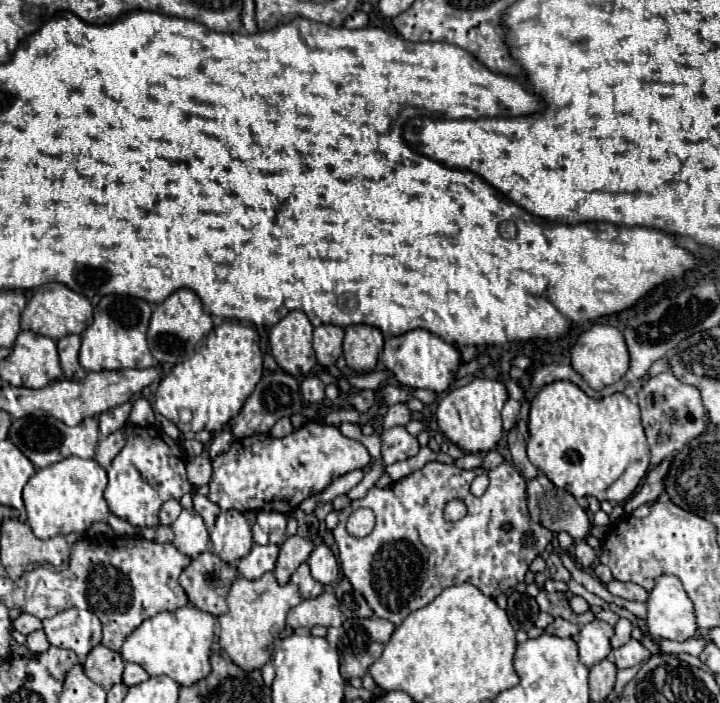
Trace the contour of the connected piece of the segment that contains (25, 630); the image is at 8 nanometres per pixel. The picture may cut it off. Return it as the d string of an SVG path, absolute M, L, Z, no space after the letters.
M20 614L20 616L12 622L12 626L14 626L20 634L24 634L24 636L28 636L28 634L32 634L32 632L36 632L36 630L42 630L42 622L40 622L38 618L34 618L32 614Z

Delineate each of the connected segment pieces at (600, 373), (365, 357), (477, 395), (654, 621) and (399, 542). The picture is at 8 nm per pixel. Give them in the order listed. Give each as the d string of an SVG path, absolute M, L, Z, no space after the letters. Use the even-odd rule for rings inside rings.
M594 324L590 330L580 334L570 352L570 358L572 358L572 368L594 390L604 390L606 386L616 384L630 368L630 352L626 350L626 340L622 338L622 332L618 328L608 324Z
M348 326L344 336L344 358L350 370L366 374L376 368L378 356L384 346L384 336L374 326Z
M474 378L466 386L450 390L436 408L438 428L464 452L472 454L486 454L490 452L498 440L502 438L502 420L500 412L506 404L508 390L504 382L488 380L488 378Z
M660 576L648 600L648 632L654 638L684 642L696 636L694 604L676 576Z
M430 462L424 470L414 470L388 488L374 486L366 498L354 500L338 514L340 522L334 528L334 540L338 544L342 572L354 590L362 592L378 618L390 620L398 626L410 612L424 608L444 588L462 582L474 584L490 598L498 598L506 590L524 582L524 574L530 568L528 552L532 564L532 560L548 548L552 532L536 528L538 524L532 522L526 480L512 464L504 462L490 470L488 490L476 498L470 492L470 484L480 474L484 474L482 468L460 470L454 464ZM456 498L466 504L468 512L458 522L446 522L444 506ZM364 506L374 510L376 526L366 538L354 538L346 532L346 520L354 510ZM426 518L442 518L442 526L434 526L432 520ZM526 530L532 530L538 538L532 548L522 544L522 534Z

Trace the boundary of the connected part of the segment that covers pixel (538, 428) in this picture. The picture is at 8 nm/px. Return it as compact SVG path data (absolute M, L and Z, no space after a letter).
M558 380L544 386L532 400L530 406L530 438L528 438L528 458L538 466L550 482L558 488L568 490L576 498L594 496L600 502L624 502L634 494L640 480L648 472L650 450L640 424L638 404L630 402L624 394L612 394L606 398L590 398L576 384L568 380Z

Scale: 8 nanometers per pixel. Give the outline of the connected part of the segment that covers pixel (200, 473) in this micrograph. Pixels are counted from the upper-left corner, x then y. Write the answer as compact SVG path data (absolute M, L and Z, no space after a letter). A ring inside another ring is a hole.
M204 452L200 456L194 456L186 462L186 472L188 472L188 482L192 486L202 486L208 484L210 474L212 474L212 466L210 466L210 456Z

